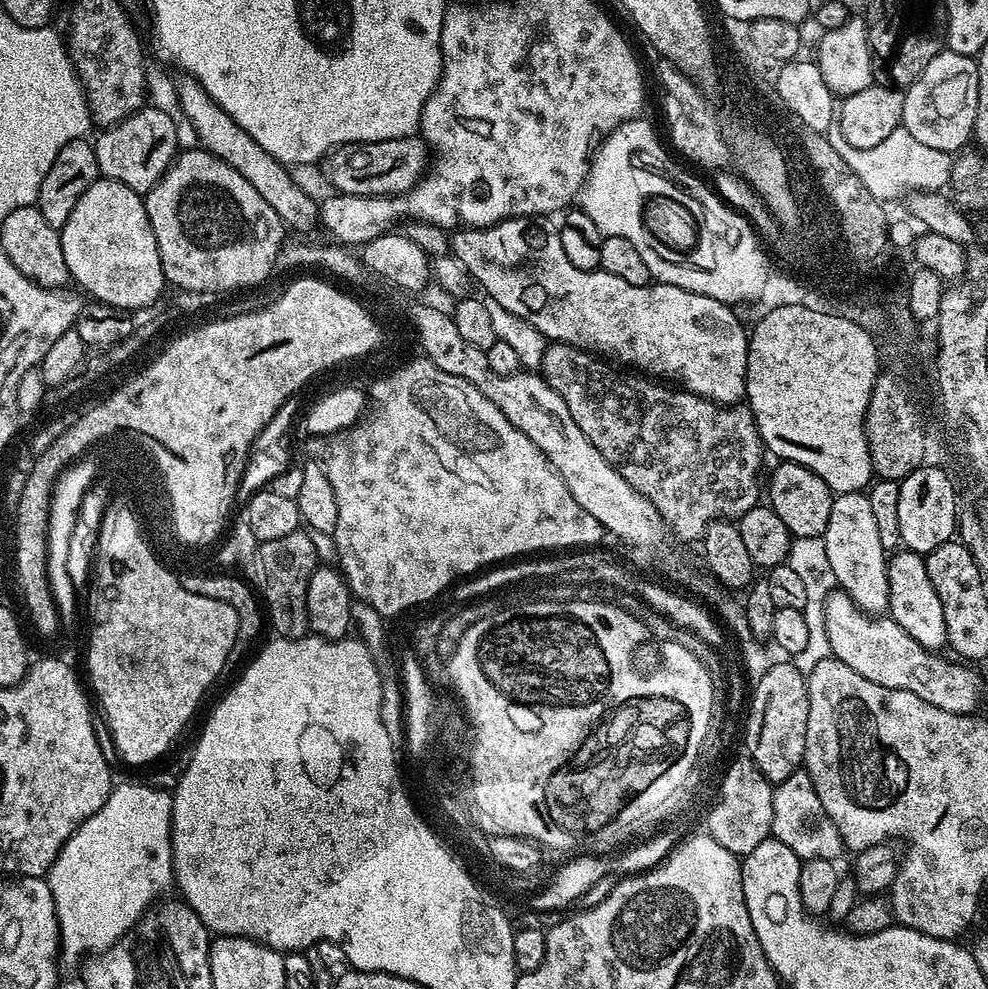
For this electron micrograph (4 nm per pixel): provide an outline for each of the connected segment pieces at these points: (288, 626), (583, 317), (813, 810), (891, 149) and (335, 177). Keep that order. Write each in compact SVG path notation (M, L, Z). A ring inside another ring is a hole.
M298 530L294 534L285 534L283 538L274 538L274 542L260 542L257 551L255 569L260 570L259 591L266 609L266 620L272 623L276 631L273 633L285 640L300 640L310 632L306 614L306 586L310 586L310 578L318 567L316 544L317 541L307 531Z
M513 216L488 228L461 227L451 233L450 252L471 279L484 287L484 296L494 298L502 310L510 310L510 314L530 322L534 330L544 335L545 341L569 344L613 361L621 360L624 363L621 365L629 369L675 382L685 392L713 400L715 404L736 406L745 399L750 336L729 305L706 294L694 294L663 282L630 286L630 282L622 282L622 278L614 278L609 272L578 270L570 266L570 258L566 258L566 250L562 250L559 231L548 222L544 218Z
M797 770L790 778L775 785L772 790L774 798L774 818L772 819L772 836L778 842L790 846L801 861L831 860L839 861L840 852L845 851L844 839L838 834L834 822L830 822L830 814L826 814L826 806L818 799L814 790L814 782L810 782L810 774Z
M904 127L895 128L890 138L882 138L878 146L861 148L855 154L847 157L848 164L854 174L861 180L861 186L879 202L892 200L899 192L940 192L946 184L946 165L949 163L949 153L934 150L924 146L913 134ZM944 184L944 187L942 187Z
M419 135L372 144L341 144L333 148L319 167L330 186L344 196L401 196L415 186L430 163L430 149Z

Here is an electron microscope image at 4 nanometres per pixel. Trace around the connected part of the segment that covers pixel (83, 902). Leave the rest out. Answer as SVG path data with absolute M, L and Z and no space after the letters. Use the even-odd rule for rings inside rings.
M144 782L144 784L117 783L112 789L110 798L106 798L102 810L98 810L98 814L86 818L86 822L82 822L82 826L78 826L78 830L74 835L64 843L62 850L56 856L56 860L51 868L48 869L46 879L48 881L48 888L52 891L54 906L56 907L56 917L60 923L59 959L63 963L65 960L68 964L77 963L76 965L79 965L89 954L103 952L104 949L113 947L117 942L120 942L123 936L125 939L132 929L139 924L140 917L165 895L163 892L168 887L171 889L174 884L174 873L172 870L172 792L163 788L153 788L151 783L148 782Z

